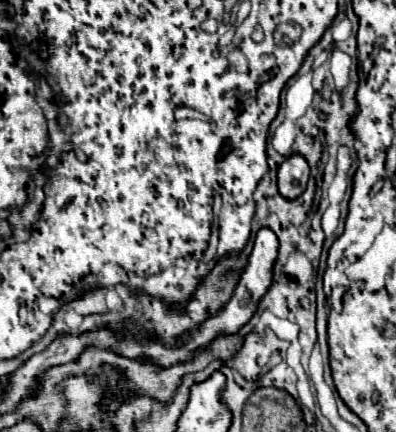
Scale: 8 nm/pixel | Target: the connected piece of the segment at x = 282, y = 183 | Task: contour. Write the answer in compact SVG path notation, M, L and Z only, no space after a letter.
M292 154L278 168L278 188L284 198L296 198L304 192L310 176L310 166L304 156Z

